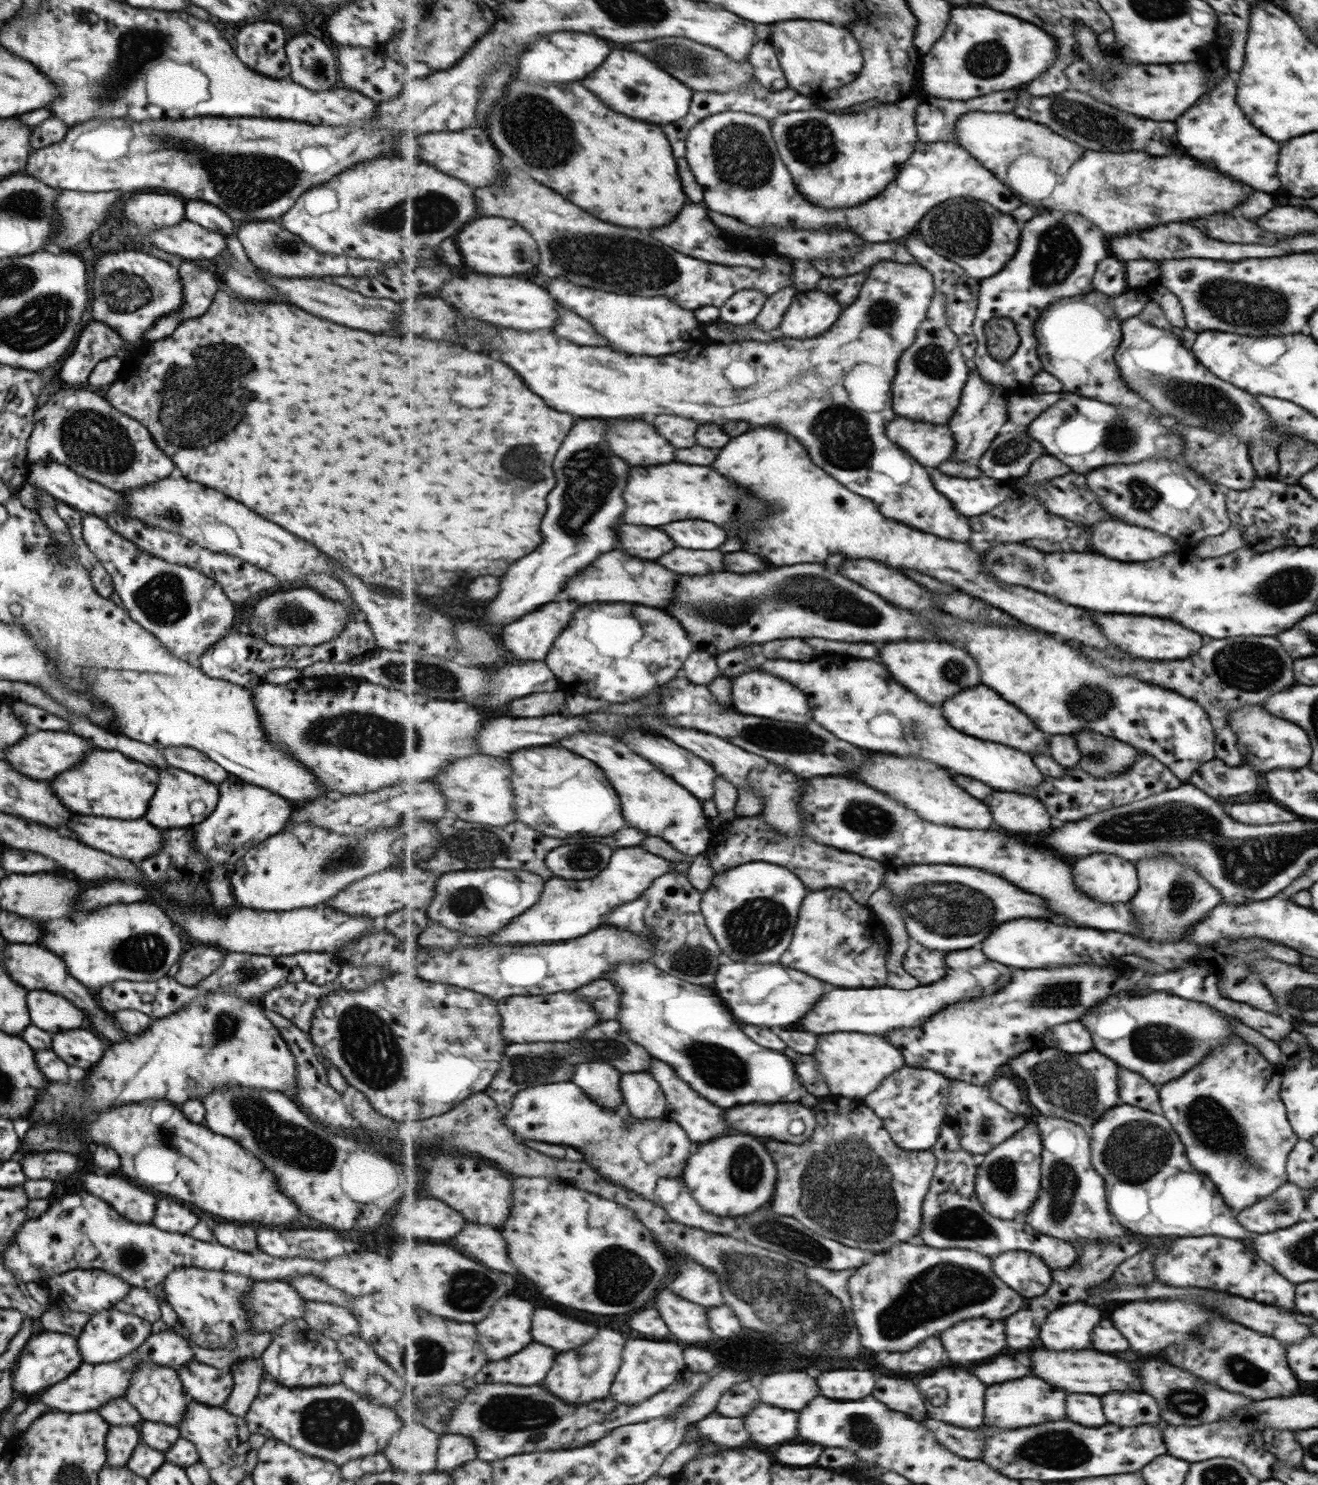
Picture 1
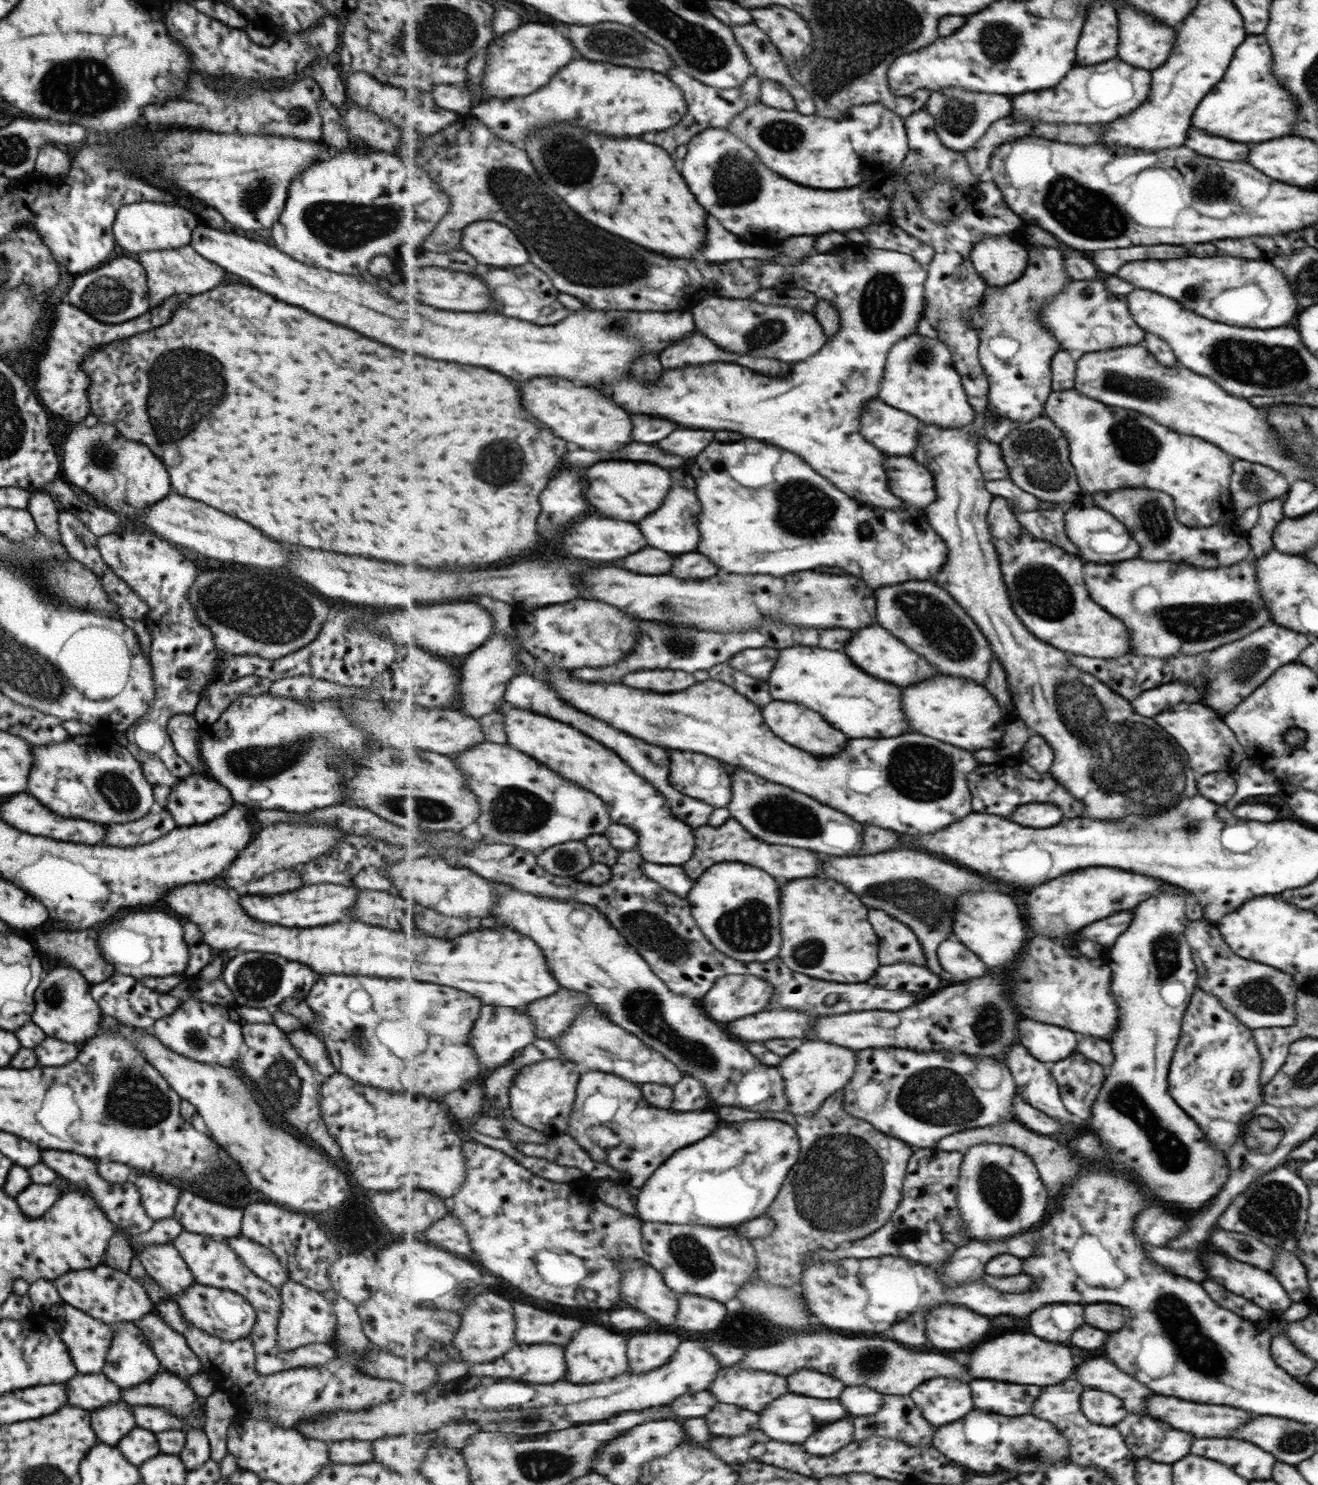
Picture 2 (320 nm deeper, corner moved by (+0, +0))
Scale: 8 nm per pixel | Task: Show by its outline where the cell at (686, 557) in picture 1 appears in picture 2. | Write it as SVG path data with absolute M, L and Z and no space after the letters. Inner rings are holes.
M645 548L645 552L637 552L633 556L627 556L625 560L619 562L619 566L635 570L635 572L649 572L651 576L659 576L659 574L667 574L673 566L675 556L655 550L655 548Z

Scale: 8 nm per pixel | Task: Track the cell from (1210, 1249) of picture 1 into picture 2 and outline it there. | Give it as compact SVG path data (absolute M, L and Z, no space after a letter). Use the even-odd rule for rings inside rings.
M1203 1252L1201 1260L1207 1266L1207 1278L1223 1284L1233 1294L1243 1296L1245 1300L1251 1301L1263 1310L1279 1310L1279 1312L1283 1312L1292 1303L1280 1281L1275 1280L1270 1271L1265 1272L1264 1269L1259 1270L1259 1268L1253 1268L1249 1264L1235 1262L1233 1258L1219 1256L1219 1254L1213 1254L1213 1252Z

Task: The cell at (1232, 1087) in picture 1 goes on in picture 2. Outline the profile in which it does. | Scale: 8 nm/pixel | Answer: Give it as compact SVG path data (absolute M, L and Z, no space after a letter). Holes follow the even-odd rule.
M1197 988L1184 1012L1180 1033L1181 1044L1176 1044L1177 1056L1173 1056L1173 1072L1168 1072L1168 1088L1173 1088L1172 1099L1177 1100L1176 1103L1181 1104L1181 1109L1200 1126L1205 1140L1226 1154L1230 1146L1237 1146L1237 1140L1241 1140L1239 1128L1245 1122L1257 1117L1257 1114L1251 1111L1259 1104L1265 1103L1263 1087L1258 1083L1261 1070L1260 1058L1251 1036L1251 1028L1241 1024L1240 1019L1224 1008L1223 1003L1211 992Z

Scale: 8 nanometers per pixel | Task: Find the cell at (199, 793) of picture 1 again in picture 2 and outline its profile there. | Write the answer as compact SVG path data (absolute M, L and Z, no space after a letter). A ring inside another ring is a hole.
M193 773L171 789L165 810L178 826L203 824L234 805L230 792L204 773Z

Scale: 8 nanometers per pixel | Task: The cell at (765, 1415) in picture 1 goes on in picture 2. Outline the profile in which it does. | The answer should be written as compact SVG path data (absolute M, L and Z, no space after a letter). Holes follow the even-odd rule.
M719 1403L704 1418L709 1430L721 1436L743 1436L751 1430L759 1430L759 1414L733 1404Z

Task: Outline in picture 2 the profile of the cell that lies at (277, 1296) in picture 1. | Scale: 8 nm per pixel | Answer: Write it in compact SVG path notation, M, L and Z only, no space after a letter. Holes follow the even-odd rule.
M193 1283L181 1291L173 1301L178 1305L180 1314L188 1324L222 1341L247 1337L255 1322L255 1311L250 1307L248 1301L229 1290Z

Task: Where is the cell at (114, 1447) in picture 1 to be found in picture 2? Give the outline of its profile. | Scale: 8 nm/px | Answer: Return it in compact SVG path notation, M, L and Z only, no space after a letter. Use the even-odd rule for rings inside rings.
M125 1402L109 1404L91 1412L91 1428L99 1443L116 1445L123 1436L136 1426L132 1408Z

